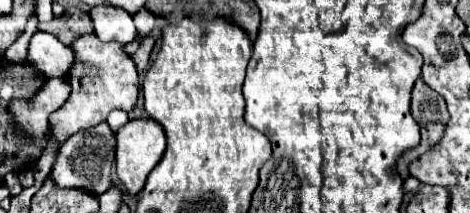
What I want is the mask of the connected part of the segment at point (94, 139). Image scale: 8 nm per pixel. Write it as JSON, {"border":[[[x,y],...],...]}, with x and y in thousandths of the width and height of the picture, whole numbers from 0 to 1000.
{"border":[[[226,577],[204,587],[200,606],[183,615],[183,624],[166,624],[153,634],[128,700],[123,746],[111,784],[106,831],[128,869],[128,878],[179,878],[204,915],[221,906],[234,859],[234,803],[238,803],[238,765],[243,765],[243,690],[247,690],[247,653],[243,624],[230,606]]]}

